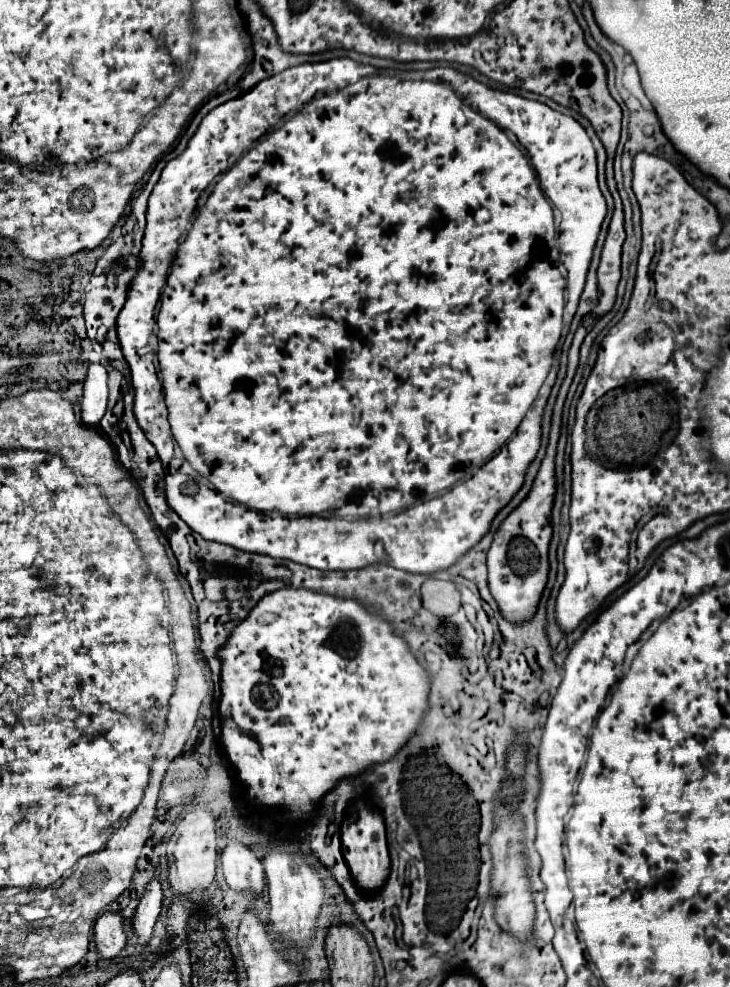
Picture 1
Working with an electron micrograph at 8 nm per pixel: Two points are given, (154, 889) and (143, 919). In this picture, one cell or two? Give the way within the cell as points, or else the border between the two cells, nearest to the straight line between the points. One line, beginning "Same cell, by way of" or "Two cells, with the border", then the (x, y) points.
Same cell, by way of (152, 904)

